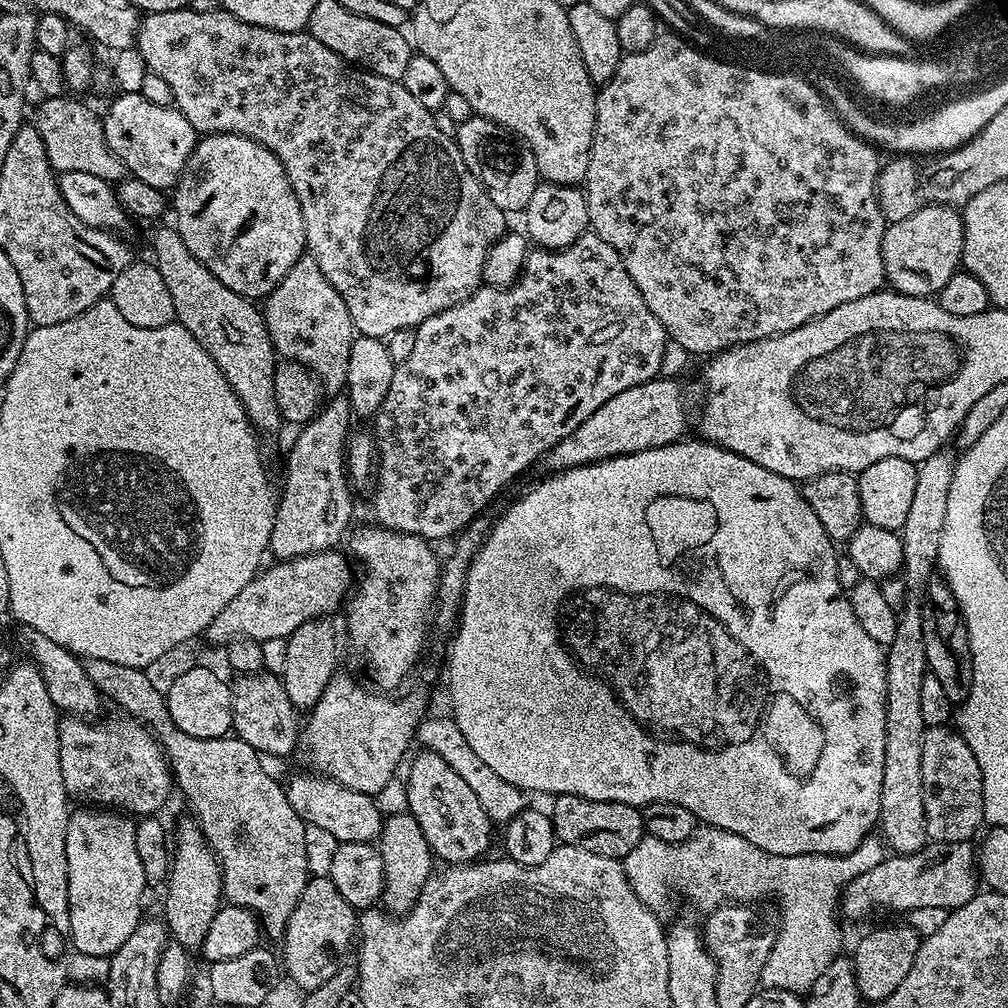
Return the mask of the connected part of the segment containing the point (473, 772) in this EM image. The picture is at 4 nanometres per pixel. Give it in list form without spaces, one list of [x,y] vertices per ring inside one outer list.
[[[445,716],[445,718],[425,717],[416,728],[414,738],[418,744],[422,744],[420,746],[423,749],[436,752],[438,758],[442,758],[442,762],[446,762],[446,766],[450,766],[450,770],[454,770],[454,774],[458,774],[462,778],[462,782],[466,782],[466,786],[470,786],[470,791],[478,797],[478,803],[482,805],[482,810],[486,810],[493,825],[506,825],[518,813],[524,811],[525,793],[521,789],[515,788],[510,782],[506,782],[504,778],[498,778],[498,774],[494,774],[494,770],[490,770],[490,766],[486,766],[486,762],[482,762],[482,758],[478,758],[478,754],[474,754],[470,742],[463,737],[462,730],[450,716]]]

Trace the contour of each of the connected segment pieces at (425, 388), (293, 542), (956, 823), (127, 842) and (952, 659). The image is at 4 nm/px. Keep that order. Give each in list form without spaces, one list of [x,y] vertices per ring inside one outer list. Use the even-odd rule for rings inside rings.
[[[589,230],[578,237],[570,246],[550,249],[533,247],[524,263],[524,271],[519,280],[509,288],[477,288],[470,298],[450,306],[450,310],[442,310],[426,322],[414,329],[414,351],[406,362],[396,365],[394,378],[390,378],[390,390],[386,390],[386,398],[380,409],[376,411],[374,423],[375,451],[378,463],[374,468],[374,485],[376,493],[372,496],[372,512],[376,515],[375,523],[381,528],[389,528],[395,532],[409,532],[415,536],[423,536],[429,542],[455,537],[467,528],[470,521],[485,511],[484,507],[499,494],[515,476],[520,476],[532,463],[539,461],[545,452],[549,452],[566,434],[574,434],[602,402],[610,402],[614,394],[622,394],[622,390],[630,390],[630,386],[644,384],[647,380],[655,380],[661,375],[660,367],[664,364],[664,351],[670,348],[668,332],[650,314],[646,302],[642,302],[642,294],[638,286],[626,274],[622,266],[622,258],[610,246],[610,242],[602,242],[595,232]]]
[[[344,394],[333,395],[330,405],[321,407],[317,416],[303,425],[292,448],[288,452],[286,460],[286,472],[284,474],[284,488],[280,490],[275,514],[275,525],[271,530],[269,551],[277,561],[292,560],[294,557],[302,557],[310,553],[331,551],[337,547],[339,541],[343,541],[352,516],[352,498],[350,496],[350,482],[345,468],[347,442],[352,432],[350,418],[352,411],[348,397]]]
[[[928,728],[924,734],[921,752],[923,798],[926,830],[933,841],[971,841],[984,819],[984,795],[982,794],[981,770],[970,746],[955,729]]]
[[[80,806],[68,817],[66,830],[66,862],[68,863],[68,909],[70,910],[71,947],[82,954],[111,957],[134,934],[140,925],[140,903],[144,900],[142,861],[138,859],[138,846],[134,846],[136,824],[127,815],[116,810]]]
[[[943,579],[929,580],[926,589],[926,600],[932,603],[922,607],[922,630],[924,631],[924,645],[926,646],[926,662],[929,673],[942,682],[947,696],[953,706],[964,703],[968,696],[968,685],[972,682],[972,656],[968,645],[968,628],[964,625],[962,613],[956,599],[948,591],[948,585]]]

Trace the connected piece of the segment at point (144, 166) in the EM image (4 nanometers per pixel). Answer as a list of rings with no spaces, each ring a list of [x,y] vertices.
[[[120,92],[117,100],[108,108],[108,113],[103,113],[104,133],[110,150],[123,162],[125,169],[131,175],[137,176],[142,182],[150,182],[155,188],[171,189],[179,180],[190,154],[196,149],[198,133],[190,122],[181,114],[179,108],[173,106],[154,106],[147,98],[138,92]]]

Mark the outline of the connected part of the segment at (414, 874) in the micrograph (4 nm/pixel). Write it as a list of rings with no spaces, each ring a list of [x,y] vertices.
[[[394,812],[384,821],[384,828],[378,837],[378,847],[384,863],[383,907],[392,914],[408,912],[422,894],[428,877],[434,872],[434,857],[426,842],[426,834],[422,834],[422,826],[418,826],[411,812]]]

